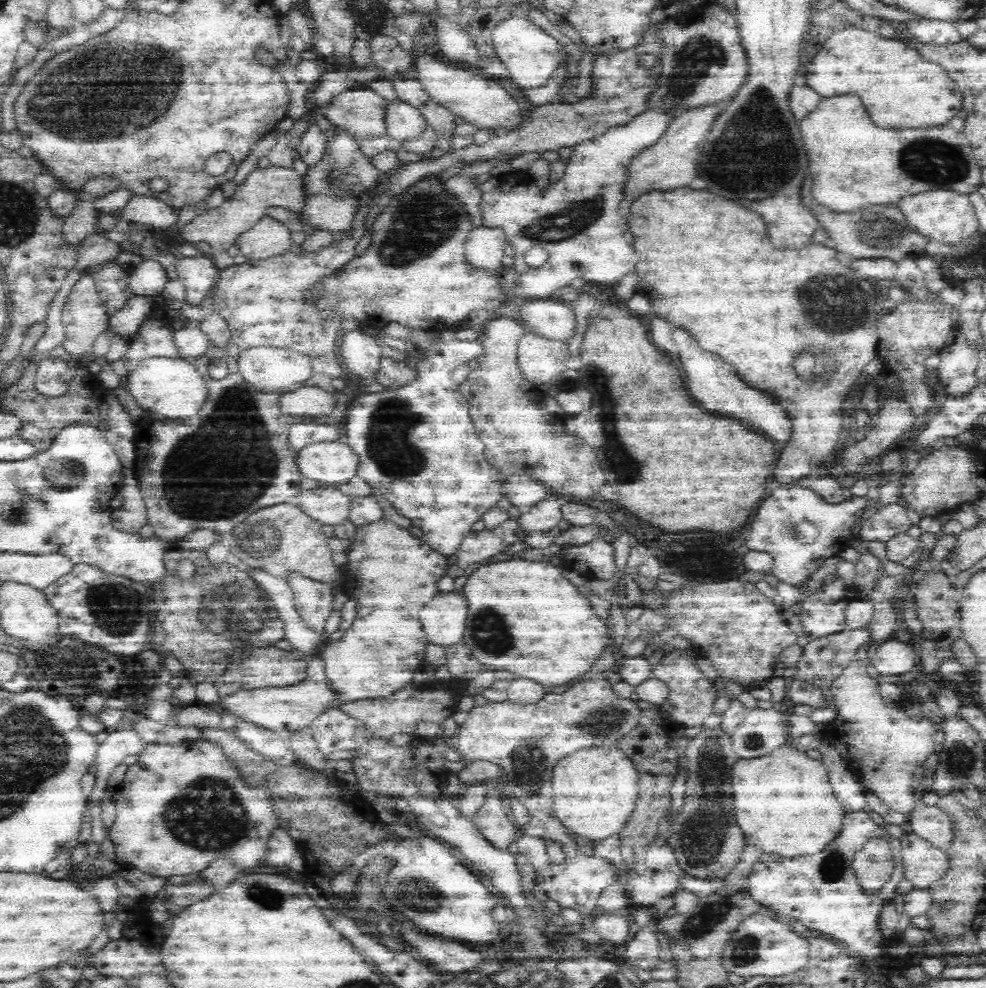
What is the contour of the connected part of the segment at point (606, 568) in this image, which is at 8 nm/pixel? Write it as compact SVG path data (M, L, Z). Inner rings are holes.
M603 538L592 540L581 545L569 544L561 547L563 568L578 572L582 578L612 579L616 570L612 543Z

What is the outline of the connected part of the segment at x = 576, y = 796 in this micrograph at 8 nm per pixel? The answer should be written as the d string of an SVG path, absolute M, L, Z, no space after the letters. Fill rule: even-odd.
M616 747L582 748L564 756L554 766L551 782L555 817L570 831L597 841L621 831L637 799L636 770Z

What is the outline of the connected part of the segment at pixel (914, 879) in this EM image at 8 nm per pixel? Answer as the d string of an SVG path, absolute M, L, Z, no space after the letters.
M904 828L899 841L904 879L911 882L914 889L927 889L947 870L948 852L924 840L914 831Z

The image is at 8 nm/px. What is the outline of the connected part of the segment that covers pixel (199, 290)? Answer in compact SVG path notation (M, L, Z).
M198 254L193 258L181 257L181 259L177 258L175 267L177 278L180 279L184 283L184 287L186 287L186 303L198 305L202 299L210 296L218 276L216 272L218 268L212 258L208 258L204 254Z

